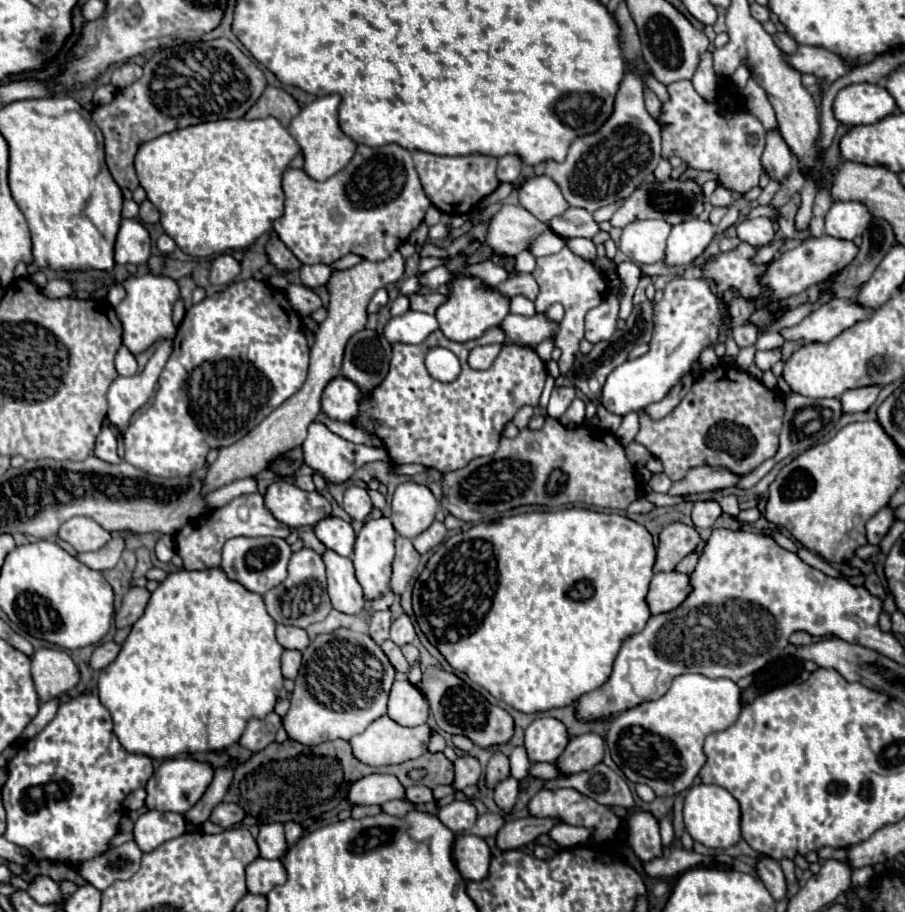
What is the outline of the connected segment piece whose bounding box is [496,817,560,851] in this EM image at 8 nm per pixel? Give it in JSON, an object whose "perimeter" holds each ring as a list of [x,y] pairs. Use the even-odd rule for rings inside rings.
{"perimeter":[[[526,817],[526,819],[514,819],[514,821],[508,821],[498,837],[496,837],[496,843],[500,849],[518,849],[530,841],[534,841],[538,835],[542,833],[548,833],[554,825],[558,825],[560,821],[558,819],[538,819],[538,817]]]}

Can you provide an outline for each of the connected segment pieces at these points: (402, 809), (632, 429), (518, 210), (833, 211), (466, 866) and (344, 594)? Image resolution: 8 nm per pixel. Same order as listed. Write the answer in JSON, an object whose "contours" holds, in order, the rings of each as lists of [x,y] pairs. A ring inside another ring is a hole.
{"contours":[[[[386,801],[386,803],[382,805],[382,811],[384,811],[384,813],[396,815],[396,817],[406,815],[406,813],[412,811],[412,809],[414,809],[414,805],[410,805],[408,801]]],[[[638,413],[624,415],[624,421],[622,421],[620,429],[616,431],[616,439],[618,439],[622,445],[628,445],[630,441],[634,441],[636,433],[638,433]]],[[[502,205],[490,219],[486,231],[486,245],[496,253],[518,255],[526,251],[536,235],[546,231],[548,225],[540,223],[520,205]]],[[[834,203],[824,219],[824,231],[830,237],[838,239],[854,239],[862,235],[862,231],[868,227],[872,215],[862,203]]],[[[458,835],[454,843],[454,859],[464,879],[482,881],[488,877],[492,851],[482,837]]],[[[326,549],[322,553],[322,561],[326,563],[328,577],[328,595],[332,607],[342,613],[358,615],[364,609],[362,587],[354,577],[354,567],[348,557],[340,557],[334,551]]]]}

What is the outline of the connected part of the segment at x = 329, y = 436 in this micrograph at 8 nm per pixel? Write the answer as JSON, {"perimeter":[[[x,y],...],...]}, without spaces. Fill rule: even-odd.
{"perimeter":[[[312,421],[310,427],[308,427],[308,435],[302,443],[302,449],[304,449],[304,461],[306,465],[310,465],[312,469],[320,471],[328,481],[332,483],[342,483],[346,479],[352,477],[352,473],[362,467],[364,463],[370,463],[370,461],[378,461],[380,457],[384,457],[384,461],[390,461],[394,467],[400,467],[398,463],[392,461],[392,457],[388,455],[388,451],[384,449],[376,449],[376,447],[366,447],[366,445],[356,445],[356,443],[350,443],[342,437],[338,437],[336,433],[332,433],[324,423],[320,421]]]}

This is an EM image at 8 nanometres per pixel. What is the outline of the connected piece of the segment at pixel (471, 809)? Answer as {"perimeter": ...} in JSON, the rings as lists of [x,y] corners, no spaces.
{"perimeter":[[[452,801],[438,811],[438,819],[454,833],[464,833],[476,823],[476,807],[470,801]]]}

